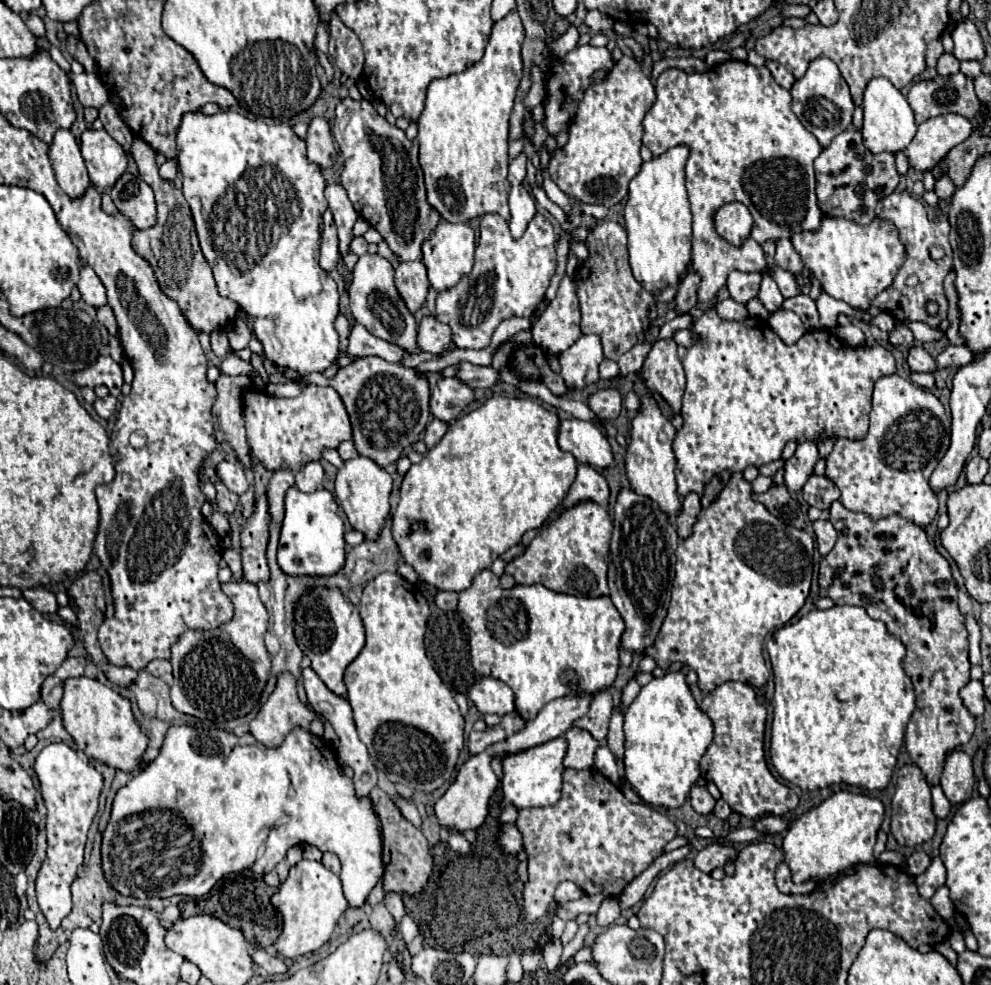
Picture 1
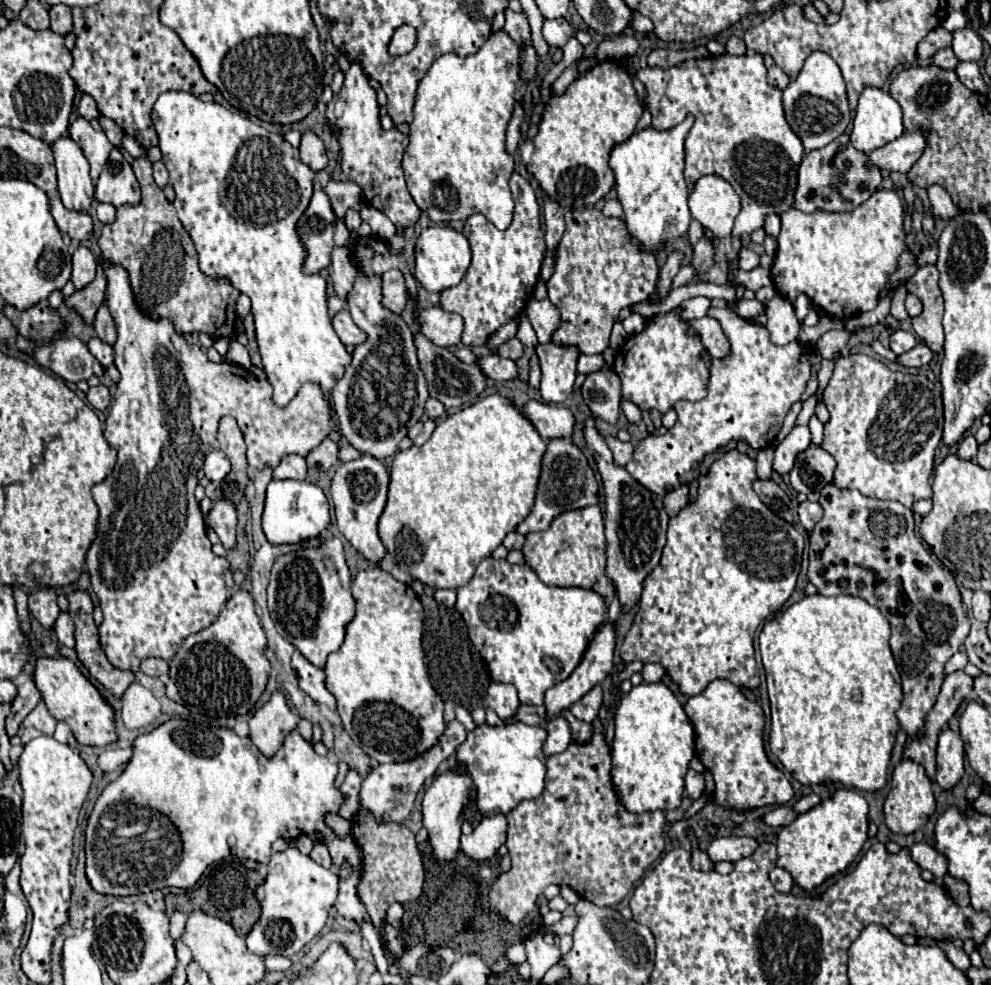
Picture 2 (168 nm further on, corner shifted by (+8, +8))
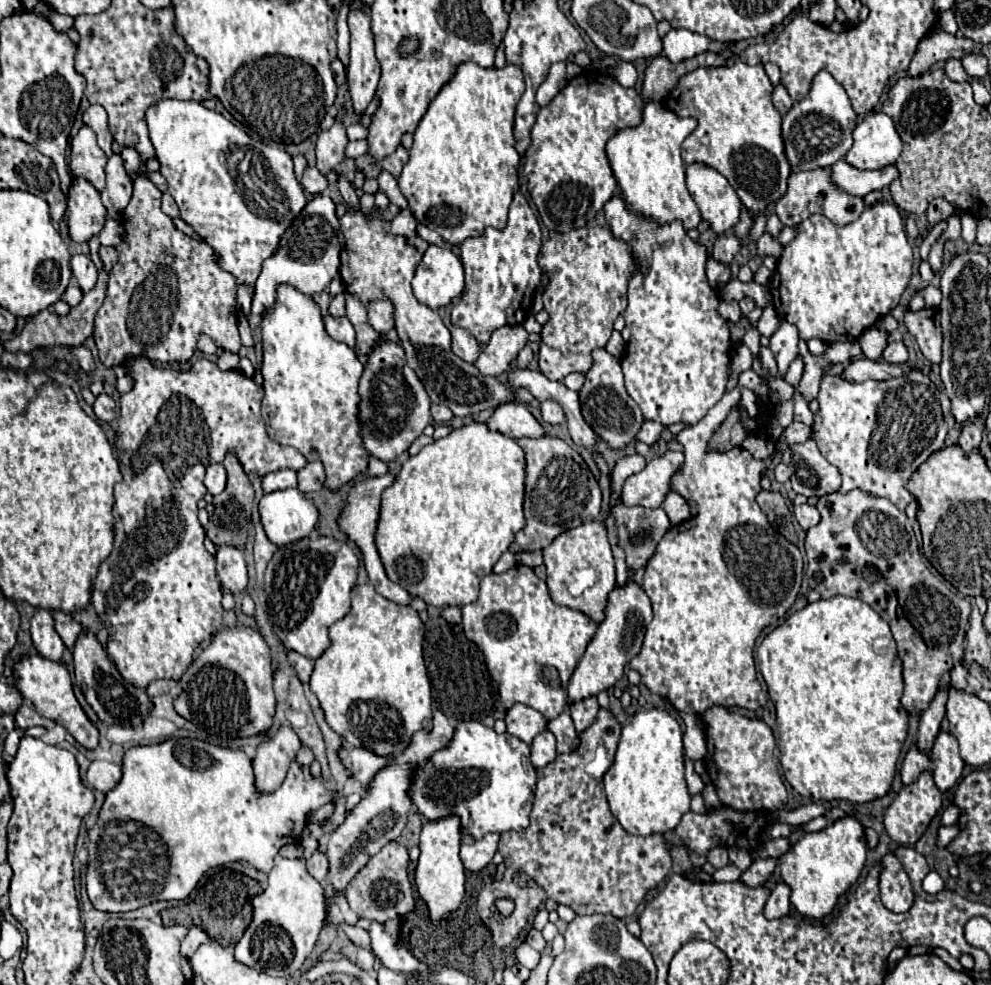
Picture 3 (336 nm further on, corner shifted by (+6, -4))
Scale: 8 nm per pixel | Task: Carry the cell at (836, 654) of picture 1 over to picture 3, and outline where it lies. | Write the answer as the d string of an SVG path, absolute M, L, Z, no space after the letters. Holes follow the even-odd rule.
M834 596L830 600L818 600L814 604L804 606L802 610L794 612L784 624L774 628L758 646L758 668L766 680L768 686L769 699L776 707L776 726L773 734L777 738L778 748L780 748L780 764L786 780L792 784L792 788L806 798L812 798L814 802L818 800L850 800L850 802L872 802L876 798L882 798L888 794L896 770L896 762L902 750L902 744L906 740L908 732L908 714L900 704L902 698L902 662L898 660L896 654L896 642L890 634L890 626L862 600L856 598L846 598L846 596Z

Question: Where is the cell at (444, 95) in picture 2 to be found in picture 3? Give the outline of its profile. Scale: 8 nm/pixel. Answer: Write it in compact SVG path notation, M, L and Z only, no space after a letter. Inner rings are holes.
M462 62L456 66L450 82L442 86L430 102L424 118L414 132L410 160L400 174L400 190L406 196L412 214L430 230L438 232L444 242L458 246L470 236L478 236L492 226L504 230L508 222L508 208L518 190L520 154L514 150L514 108L524 92L522 70L516 64L504 68L482 68L478 64Z

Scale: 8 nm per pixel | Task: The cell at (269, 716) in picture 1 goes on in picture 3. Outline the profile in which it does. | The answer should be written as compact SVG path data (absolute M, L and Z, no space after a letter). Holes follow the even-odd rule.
M280 726L278 732L258 744L254 758L256 788L262 792L276 790L286 778L290 762L296 758L300 748L300 738L290 726Z

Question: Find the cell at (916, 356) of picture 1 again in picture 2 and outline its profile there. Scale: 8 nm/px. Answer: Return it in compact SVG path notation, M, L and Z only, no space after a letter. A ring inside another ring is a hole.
M906 330L892 332L892 336L890 336L890 350L894 354L904 354L904 352L908 352L914 346L916 346L916 336L912 332L906 332Z

